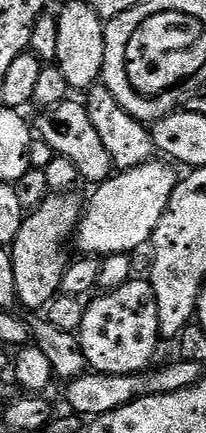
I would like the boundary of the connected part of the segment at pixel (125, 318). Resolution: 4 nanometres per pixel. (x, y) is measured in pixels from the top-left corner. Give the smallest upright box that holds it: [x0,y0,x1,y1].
[78,279,162,375]

